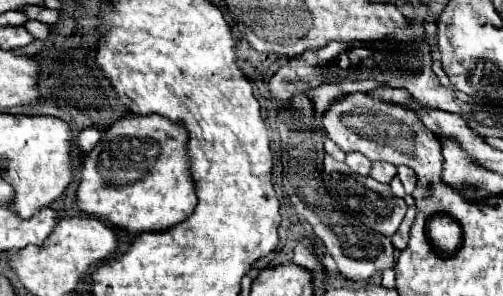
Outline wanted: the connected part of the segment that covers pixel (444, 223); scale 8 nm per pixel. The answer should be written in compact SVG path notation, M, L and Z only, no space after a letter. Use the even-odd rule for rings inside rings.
M434 215L428 221L428 237L432 239L434 247L450 255L462 243L462 227L450 215Z

